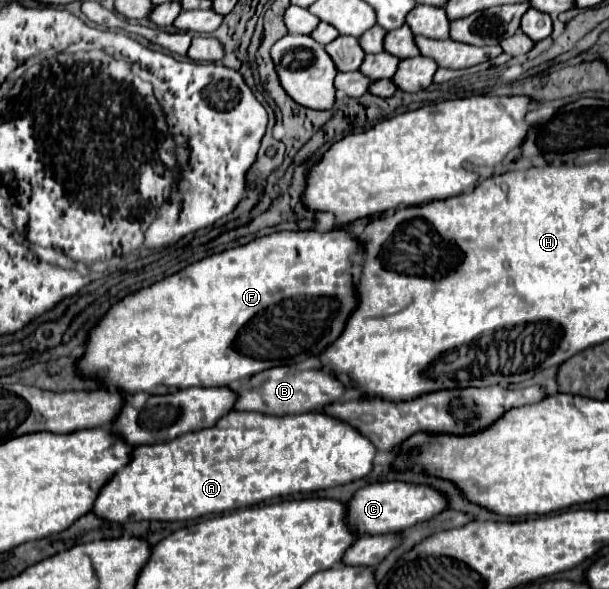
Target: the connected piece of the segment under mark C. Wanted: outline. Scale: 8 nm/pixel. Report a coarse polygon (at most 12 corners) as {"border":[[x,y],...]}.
{"border":[[392,480],[348,502],[364,534],[406,530],[448,508],[430,484]]}

